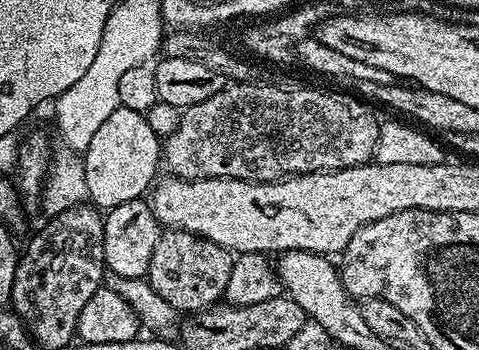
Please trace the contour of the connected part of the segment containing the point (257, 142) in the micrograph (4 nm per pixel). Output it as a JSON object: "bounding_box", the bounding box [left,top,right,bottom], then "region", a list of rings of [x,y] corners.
{"bounding_box":[163,81,381,183],"region":[[[260,81],[236,83],[226,82],[215,97],[207,97],[207,101],[199,101],[199,105],[191,105],[181,111],[181,120],[175,133],[164,136],[163,167],[170,176],[179,179],[246,179],[248,183],[276,183],[282,177],[290,175],[306,175],[312,171],[338,171],[348,167],[358,167],[374,158],[377,138],[381,123],[373,116],[374,108],[368,102],[349,95],[336,95],[333,91],[320,91],[317,87],[280,87],[277,83],[259,83]]]}

